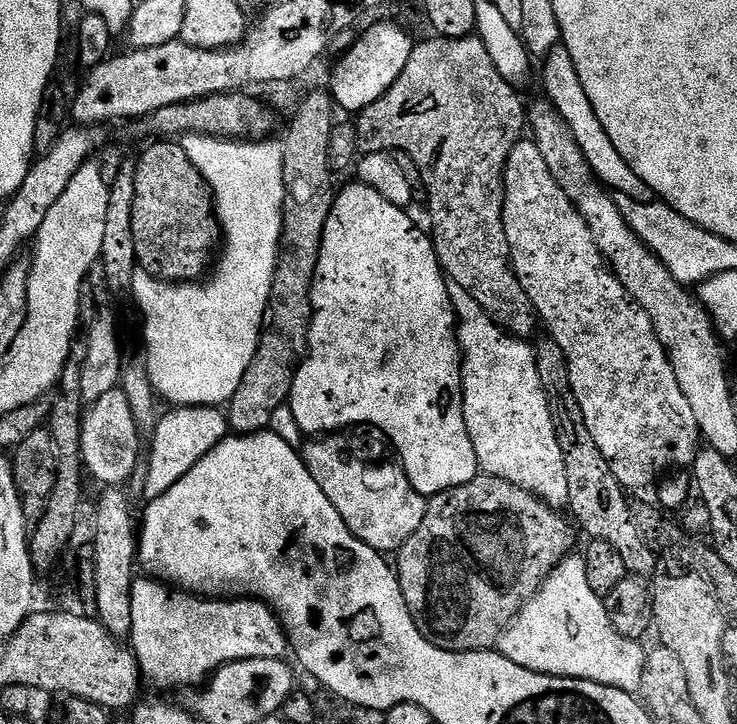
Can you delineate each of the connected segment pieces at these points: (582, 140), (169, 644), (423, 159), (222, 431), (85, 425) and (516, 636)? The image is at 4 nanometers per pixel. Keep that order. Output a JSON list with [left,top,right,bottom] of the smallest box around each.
[[543,46,653,202],[130,578,290,688],[355,35,538,338],[142,405,230,501],[80,387,142,486],[498,554,644,694]]

